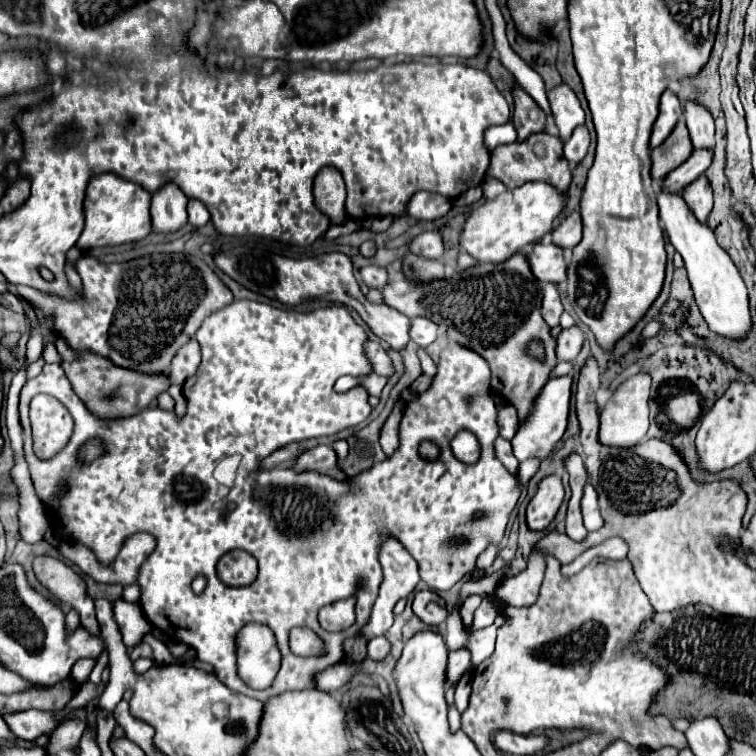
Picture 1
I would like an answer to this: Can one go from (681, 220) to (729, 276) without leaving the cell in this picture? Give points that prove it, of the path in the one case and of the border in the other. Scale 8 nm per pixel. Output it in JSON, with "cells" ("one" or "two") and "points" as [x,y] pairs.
{"cells":"one","points":[[701,253]]}

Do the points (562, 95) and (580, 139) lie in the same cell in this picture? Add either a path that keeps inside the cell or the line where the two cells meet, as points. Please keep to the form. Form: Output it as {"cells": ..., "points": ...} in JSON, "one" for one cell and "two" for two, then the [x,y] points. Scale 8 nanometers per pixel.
{"cells":"two","points":[[564,141],[567,141],[571,137],[571,134],[573,134],[577,126],[583,125],[585,123]]}

